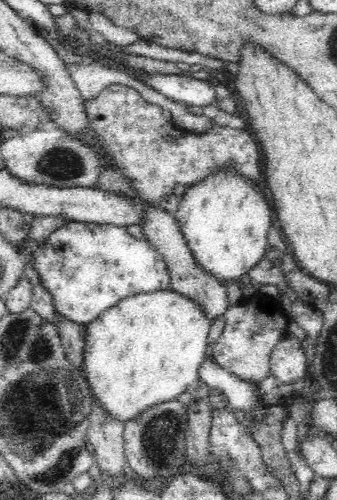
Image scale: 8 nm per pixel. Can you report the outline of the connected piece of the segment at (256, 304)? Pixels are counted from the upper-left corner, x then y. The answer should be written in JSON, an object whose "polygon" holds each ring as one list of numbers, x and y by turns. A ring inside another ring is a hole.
{"polygon":[[259,290,249,297,239,294,237,301,225,308,225,326,218,340,210,346,216,363,248,382,263,383,270,375,270,351,282,337,288,335,287,328,292,321,280,304,279,298,272,298]]}

